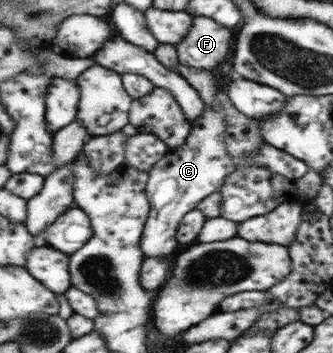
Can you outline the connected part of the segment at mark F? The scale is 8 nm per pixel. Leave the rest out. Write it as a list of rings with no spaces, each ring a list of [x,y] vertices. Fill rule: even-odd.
[[[192,16],[192,21],[192,27],[190,27],[186,37],[176,45],[178,61],[186,67],[205,69],[211,72],[233,50],[233,47],[230,45],[230,40],[234,39],[232,37],[232,28],[224,27],[214,22],[212,18],[204,16]]]

